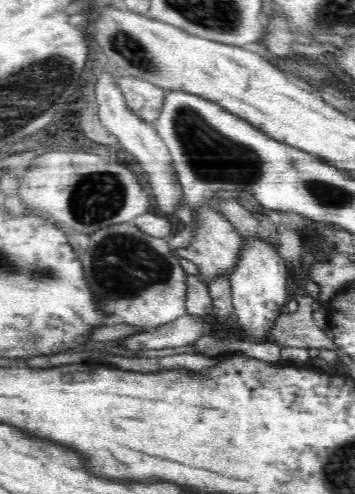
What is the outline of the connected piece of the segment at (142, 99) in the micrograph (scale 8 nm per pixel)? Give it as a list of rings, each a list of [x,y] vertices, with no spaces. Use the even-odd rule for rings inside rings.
[[[123,73],[116,77],[115,83],[124,95],[127,108],[138,118],[150,125],[158,120],[166,92],[163,88]]]

